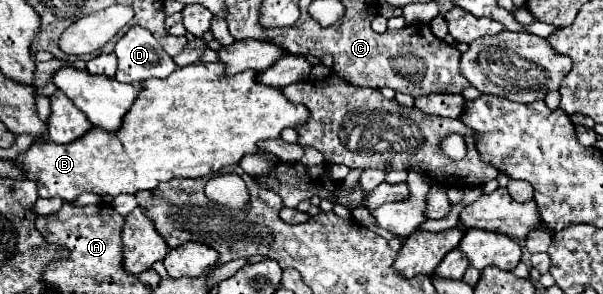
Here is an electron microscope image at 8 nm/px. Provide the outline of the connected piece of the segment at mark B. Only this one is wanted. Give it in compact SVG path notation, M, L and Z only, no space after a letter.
M190 64L176 68L164 80L150 78L140 84L142 92L122 118L122 128L118 128L118 132L102 132L102 128L92 126L82 140L70 144L54 144L52 140L34 142L16 158L16 164L28 180L36 182L38 198L58 196L64 202L76 200L82 192L94 192L98 196L136 194L138 190L152 190L160 182L172 178L202 178L214 174L228 164L238 164L244 154L256 152L258 140L278 138L284 128L294 128L310 116L304 106L288 102L278 88L258 84L256 76L258 72L226 76L224 64Z

